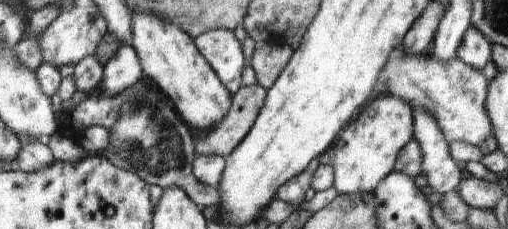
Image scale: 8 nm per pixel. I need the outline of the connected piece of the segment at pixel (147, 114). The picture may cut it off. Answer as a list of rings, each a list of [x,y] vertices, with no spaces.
[[[153,91],[151,93],[147,92],[146,94],[143,94],[140,98],[136,99],[136,102],[131,102],[130,97],[129,102],[125,102],[124,106],[120,107],[120,118],[116,119],[114,125],[111,126],[108,129],[108,131],[109,144],[107,145],[107,147],[105,147],[104,150],[101,151],[101,154],[109,160],[109,163],[114,163],[117,167],[120,167],[121,169],[135,172],[141,179],[144,179],[149,185],[159,185],[159,187],[162,187],[163,190],[171,186],[178,187],[180,190],[183,190],[189,196],[189,199],[193,200],[193,203],[196,203],[201,208],[211,207],[211,205],[215,205],[216,207],[218,207],[220,202],[220,193],[218,187],[216,188],[206,186],[204,183],[197,181],[197,178],[193,175],[192,165],[193,160],[196,157],[194,152],[194,140],[193,137],[191,137],[191,131],[189,131],[189,127],[187,127],[185,122],[177,113],[176,109],[174,108],[174,103],[171,101],[171,99],[166,98],[163,94],[156,91]]]

